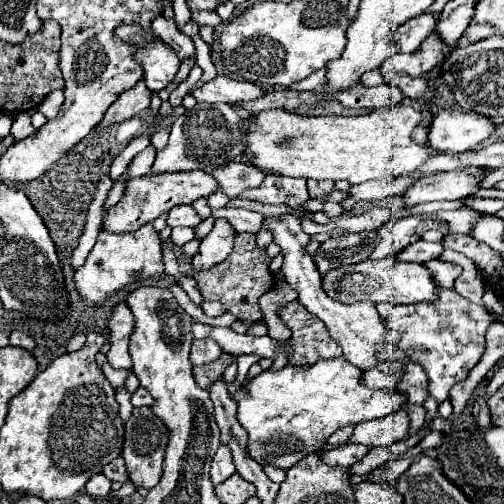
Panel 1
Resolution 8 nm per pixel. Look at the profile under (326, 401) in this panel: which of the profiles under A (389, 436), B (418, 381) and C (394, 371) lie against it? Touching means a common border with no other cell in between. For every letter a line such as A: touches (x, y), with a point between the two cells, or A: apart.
A: touches (377, 418)
B: touches (403, 393)
C: touches (373, 388)

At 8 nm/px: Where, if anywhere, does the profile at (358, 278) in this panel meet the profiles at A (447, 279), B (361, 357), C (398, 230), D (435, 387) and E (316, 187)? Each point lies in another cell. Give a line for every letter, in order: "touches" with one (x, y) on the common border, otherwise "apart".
A: touches (432, 274)
B: touches (339, 300)
C: touches (381, 258)
D: touches (419, 302)
E: apart

